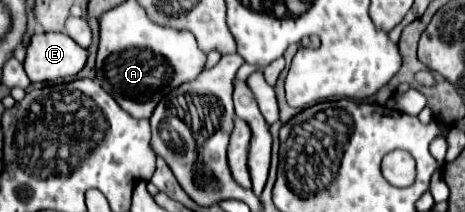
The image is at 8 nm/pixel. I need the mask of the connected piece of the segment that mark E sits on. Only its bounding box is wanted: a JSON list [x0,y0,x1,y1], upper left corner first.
[23,33,87,83]

